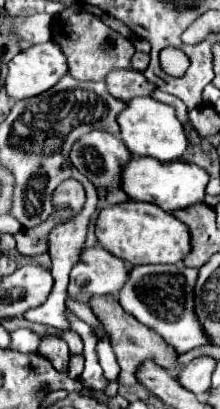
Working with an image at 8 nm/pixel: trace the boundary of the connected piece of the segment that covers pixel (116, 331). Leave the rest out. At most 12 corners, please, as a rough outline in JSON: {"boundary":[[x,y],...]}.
{"boundary":[[114,296],[90,308],[110,336],[118,382],[138,382],[152,360],[174,376],[178,354],[148,326],[126,314]]}

